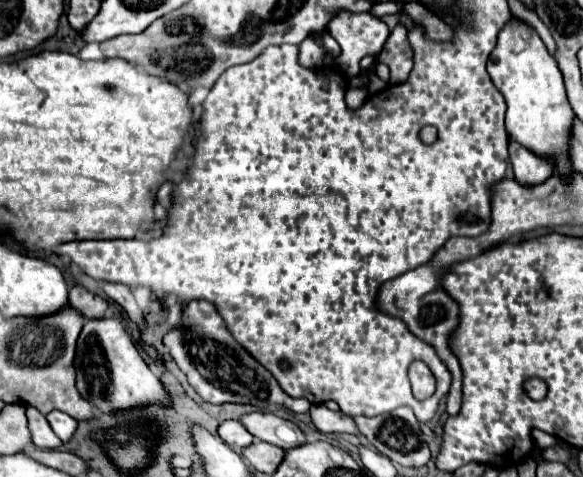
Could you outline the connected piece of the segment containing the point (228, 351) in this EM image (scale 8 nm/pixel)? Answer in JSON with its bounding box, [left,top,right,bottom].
[163,300,311,412]

